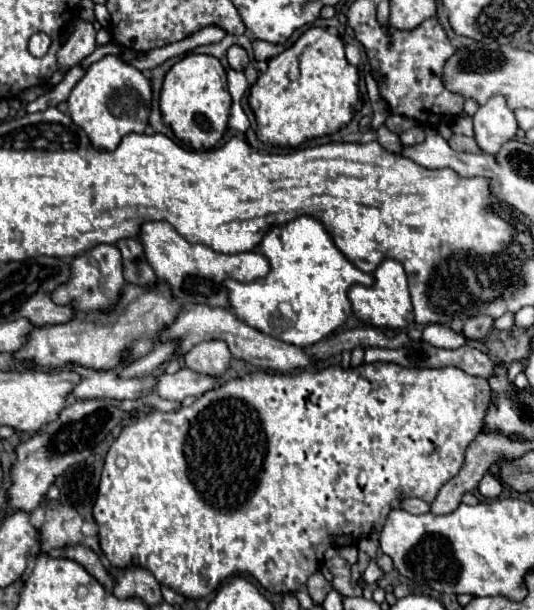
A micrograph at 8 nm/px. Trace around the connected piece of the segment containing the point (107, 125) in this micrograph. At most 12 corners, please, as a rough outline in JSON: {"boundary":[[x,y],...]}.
{"boundary":[[109,54],[67,102],[99,150],[145,130],[151,84]]}

